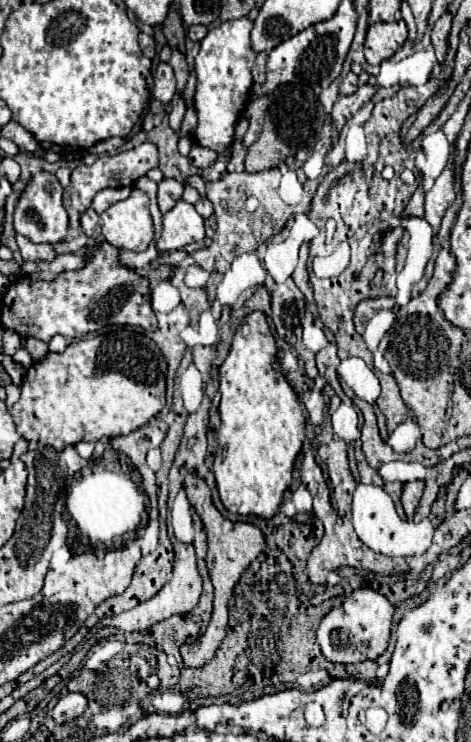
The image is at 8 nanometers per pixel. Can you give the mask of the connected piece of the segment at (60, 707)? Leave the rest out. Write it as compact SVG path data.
M68 693L60 697L56 707L50 711L50 715L54 717L56 723L66 723L80 717L86 707L88 707L88 699L82 693Z

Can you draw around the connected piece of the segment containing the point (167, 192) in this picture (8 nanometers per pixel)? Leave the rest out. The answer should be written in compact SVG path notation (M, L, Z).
M164 179L160 185L158 185L158 207L162 213L170 211L174 207L174 203L182 197L182 191L184 191L184 185L176 179Z

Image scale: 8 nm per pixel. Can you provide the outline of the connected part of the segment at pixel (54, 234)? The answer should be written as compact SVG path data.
M40 171L32 177L32 181L24 187L16 211L14 211L14 229L18 235L24 235L32 243L60 243L66 237L68 229L68 213L62 205L64 189L54 173Z

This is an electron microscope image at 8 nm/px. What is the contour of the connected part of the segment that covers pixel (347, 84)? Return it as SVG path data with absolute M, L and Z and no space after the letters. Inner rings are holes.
M348 73L348 75L342 79L342 83L340 83L340 91L346 93L346 95L350 95L350 93L354 93L356 89L358 89L358 75L356 75L356 73Z

